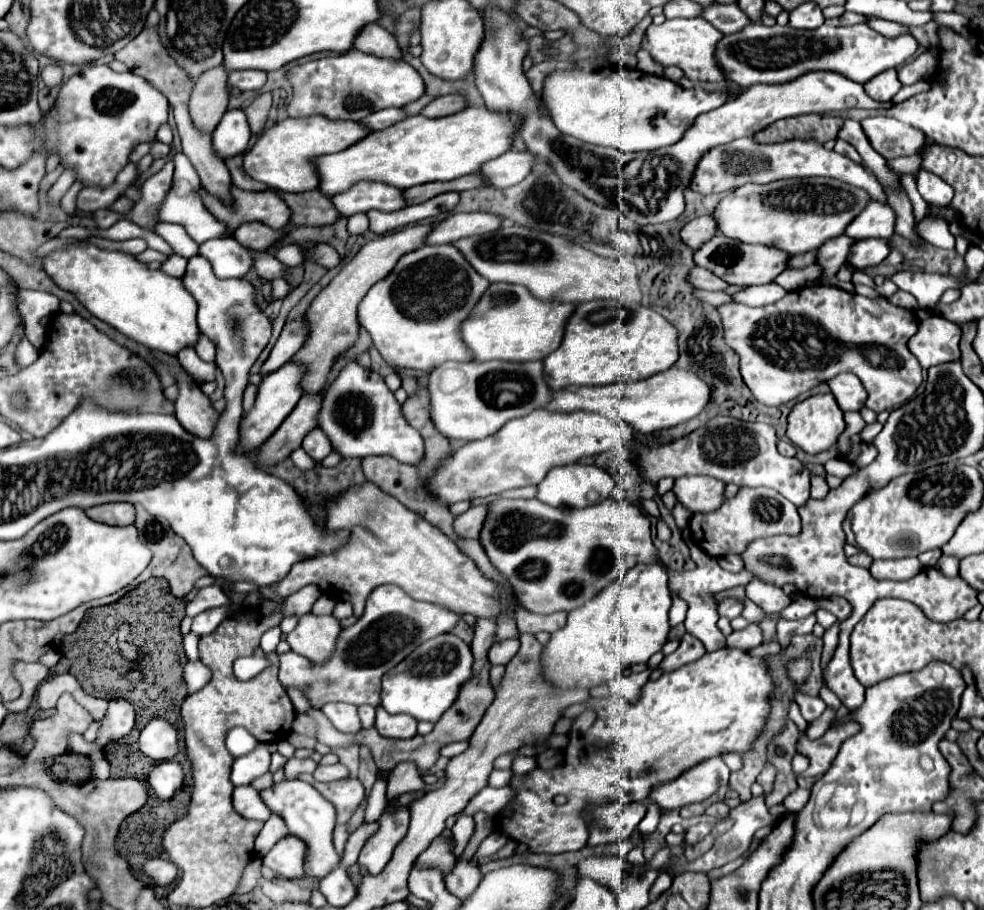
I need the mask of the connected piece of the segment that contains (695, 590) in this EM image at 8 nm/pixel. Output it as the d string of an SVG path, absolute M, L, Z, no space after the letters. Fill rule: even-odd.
M702 553L702 561L698 563L698 567L696 569L692 569L692 571L672 571L672 569L668 569L666 567L666 571L668 571L668 579L670 579L670 593L672 593L672 597L674 595L678 595L678 597L682 597L686 603L688 603L688 613L686 613L686 631L688 633L692 633L692 635L696 635L702 643L704 643L704 647L706 647L706 651L716 651L716 649L720 649L720 647L724 647L726 645L726 637L722 635L722 631L718 629L718 625L716 625L716 621L718 621L718 611L716 611L716 595L718 593L722 593L722 591L728 591L728 589L732 589L732 587L738 587L738 585L742 585L742 587L746 587L750 581L754 581L754 579L758 579L754 573L750 573L750 571L740 571L740 573L728 573L728 571L724 571L718 563L716 563L716 559L710 559L710 555L706 555L706 553Z

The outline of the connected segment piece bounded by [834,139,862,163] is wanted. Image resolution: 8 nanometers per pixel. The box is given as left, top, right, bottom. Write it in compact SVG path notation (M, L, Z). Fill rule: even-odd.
M836 139L836 147L834 147L834 151L842 153L842 155L848 155L854 163L862 163L860 153L858 153L850 143L846 143L846 141L842 141L842 139Z

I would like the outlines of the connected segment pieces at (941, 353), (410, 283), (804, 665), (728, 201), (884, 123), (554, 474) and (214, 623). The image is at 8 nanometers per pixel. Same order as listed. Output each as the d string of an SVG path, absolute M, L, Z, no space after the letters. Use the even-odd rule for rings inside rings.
M930 315L920 323L918 335L910 339L908 347L916 355L920 365L924 369L930 369L934 365L960 359L960 335L962 331L958 325L940 315Z
M424 245L418 251L404 255L394 271L386 279L378 281L358 305L358 321L370 333L374 347L382 359L394 369L432 371L444 361L472 361L470 349L460 337L460 325L470 317L474 305L490 287L490 281L482 279L466 259L452 245Z
M798 659L798 661L792 661L790 663L790 679L794 679L796 683L802 683L808 673L810 673L810 661L808 659Z
M782 179L768 185L750 183L746 187L738 187L718 203L712 215L720 233L730 235L732 239L774 245L782 247L782 251L790 251L790 255L798 255L816 251L828 239L842 235L870 201L872 199L864 189L838 179Z
M868 117L862 121L862 129L872 147L884 159L902 157L890 153L918 153L918 149L926 143L926 135L920 129L892 117Z
M572 463L572 465L566 465L566 467L554 467L546 479L538 485L538 499L546 505L552 505L552 507L586 507L590 503L598 503L598 501L604 501L610 497L612 489L614 489L614 479L608 471L604 469L598 469L594 465L580 465L580 463ZM590 493L596 493L596 501L590 501L588 495Z
M228 607L208 609L208 611L204 611L204 613L200 613L200 615L194 617L192 631L198 633L200 637L202 637L202 635L208 635L208 633L212 633L226 617L228 617Z

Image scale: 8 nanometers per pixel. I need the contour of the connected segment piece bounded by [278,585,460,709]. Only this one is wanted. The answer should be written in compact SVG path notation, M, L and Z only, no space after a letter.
M382 585L370 593L364 615L352 627L346 627L340 633L338 643L336 643L336 651L330 657L330 661L326 661L324 665L312 665L312 663L308 663L306 657L302 657L294 651L278 655L278 659L280 659L280 683L284 687L292 685L292 687L302 689L306 693L306 697L310 699L312 707L316 707L316 709L320 709L322 705L326 705L330 701L344 701L344 703L352 703L352 705L368 703L372 707L378 707L380 705L380 679L382 679L382 675L386 671L390 671L392 667L396 667L420 643L424 643L432 637L438 637L442 633L450 633L458 621L460 621L460 615L454 615L454 611L448 611L442 605L416 601L416 599L410 599L400 587Z

